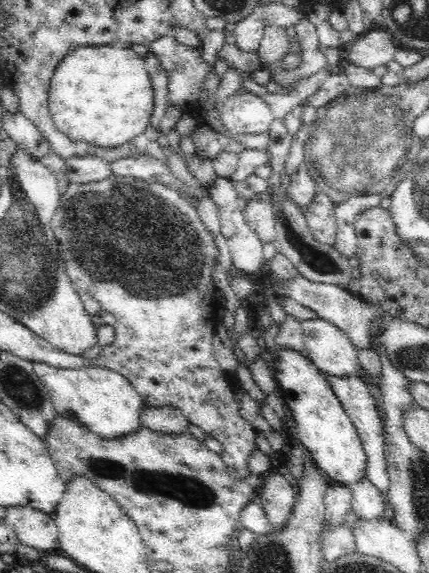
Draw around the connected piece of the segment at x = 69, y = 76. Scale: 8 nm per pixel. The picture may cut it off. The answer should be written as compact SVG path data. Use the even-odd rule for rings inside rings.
M88 45L73 49L57 62L47 89L49 114L54 126L73 143L85 141L99 149L115 149L143 133L153 111L153 88L144 59L132 46Z

